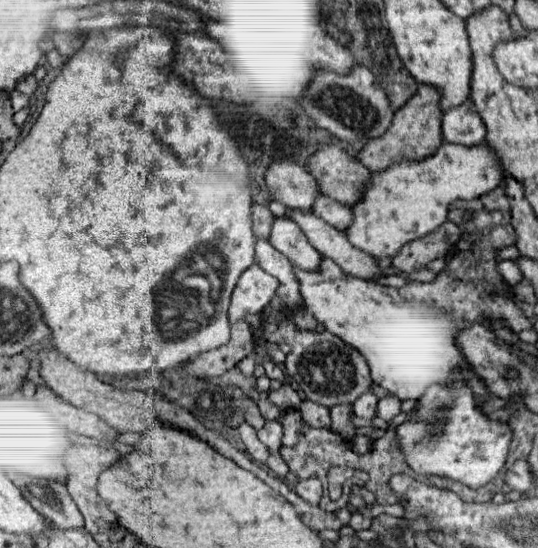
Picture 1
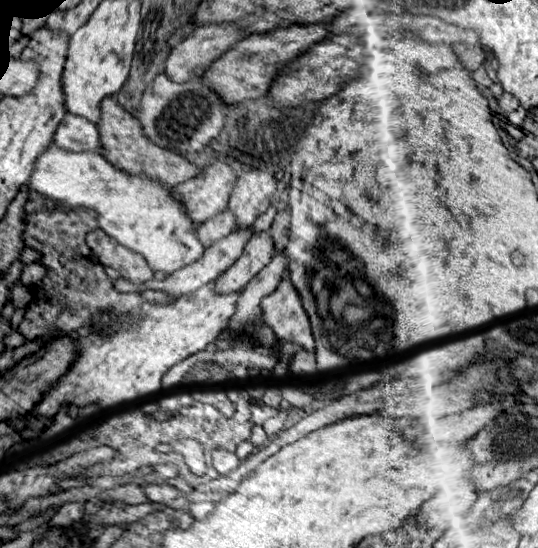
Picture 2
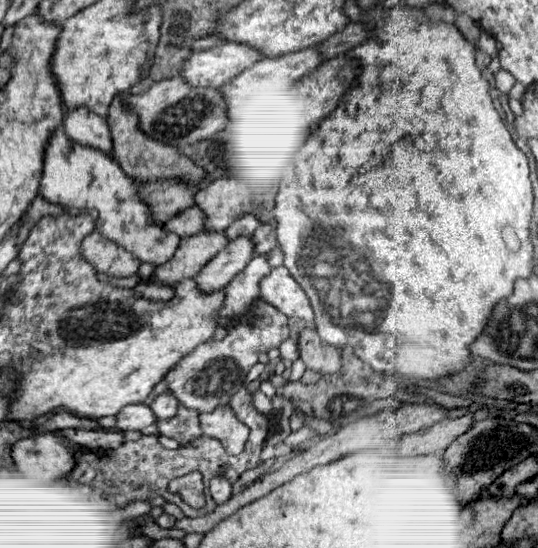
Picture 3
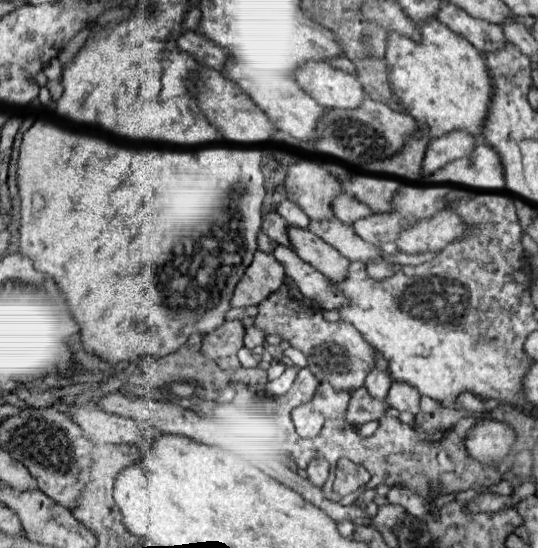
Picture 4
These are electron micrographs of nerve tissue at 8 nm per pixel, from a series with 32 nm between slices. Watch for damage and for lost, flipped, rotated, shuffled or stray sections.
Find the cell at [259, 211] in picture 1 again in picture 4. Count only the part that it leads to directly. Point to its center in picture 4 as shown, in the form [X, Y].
[274, 225]

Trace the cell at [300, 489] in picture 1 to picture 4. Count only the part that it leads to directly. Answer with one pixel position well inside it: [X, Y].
[317, 474]

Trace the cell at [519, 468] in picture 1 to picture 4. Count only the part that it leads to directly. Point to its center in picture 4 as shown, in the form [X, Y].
[523, 466]

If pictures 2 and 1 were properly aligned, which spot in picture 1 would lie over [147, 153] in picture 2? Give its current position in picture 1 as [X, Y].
[396, 143]

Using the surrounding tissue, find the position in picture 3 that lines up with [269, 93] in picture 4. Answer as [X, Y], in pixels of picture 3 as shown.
[271, 81]

